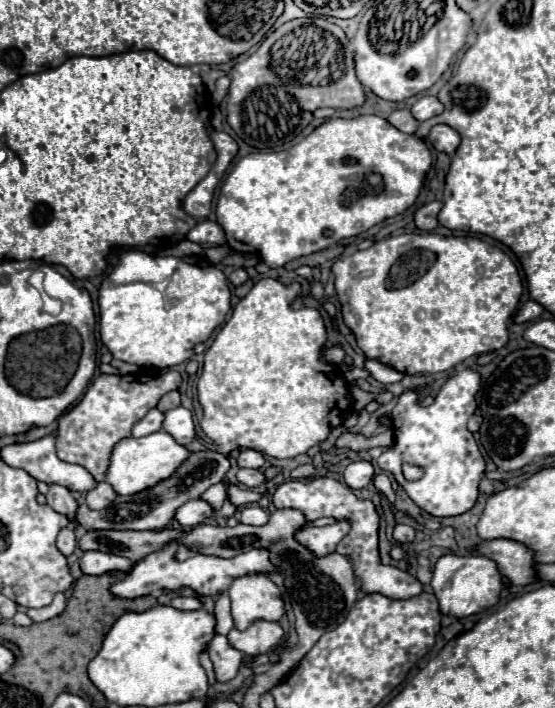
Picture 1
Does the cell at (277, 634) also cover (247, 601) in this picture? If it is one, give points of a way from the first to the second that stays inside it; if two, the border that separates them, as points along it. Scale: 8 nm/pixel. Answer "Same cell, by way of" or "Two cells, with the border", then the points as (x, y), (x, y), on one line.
Two cells, with the border (234, 628), (240, 630), (248, 629), (249, 625), (253, 624), (253, 621), (258, 620), (279, 622)

